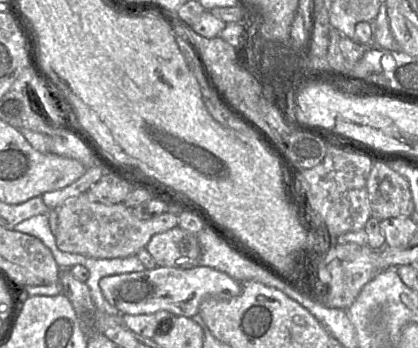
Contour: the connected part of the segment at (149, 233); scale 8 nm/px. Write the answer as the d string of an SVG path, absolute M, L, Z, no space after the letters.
M87 192L63 203L57 210L58 227L56 245L62 252L84 255L86 257L113 259L136 256L146 247L152 236L178 226L178 216L164 213L149 220L138 219L133 208L123 203L107 205L92 201Z

